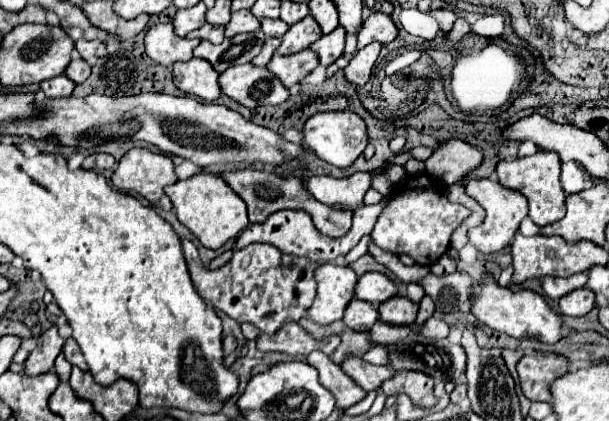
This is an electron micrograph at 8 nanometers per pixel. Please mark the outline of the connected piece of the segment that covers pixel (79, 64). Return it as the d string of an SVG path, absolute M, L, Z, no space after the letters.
M74 57L70 61L70 65L66 67L64 75L74 83L84 83L88 79L88 75L90 75L90 65L82 57Z

